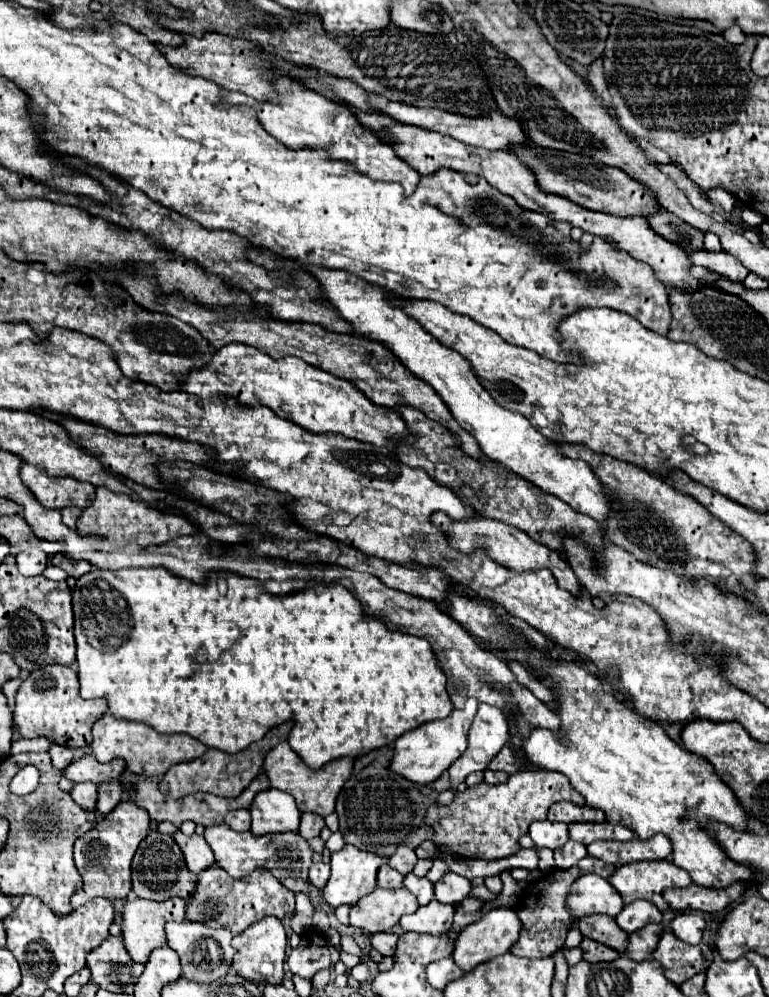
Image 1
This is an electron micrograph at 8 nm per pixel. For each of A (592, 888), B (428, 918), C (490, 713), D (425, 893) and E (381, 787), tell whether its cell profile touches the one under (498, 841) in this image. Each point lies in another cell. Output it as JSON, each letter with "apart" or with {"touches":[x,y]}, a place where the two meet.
{"A":"apart","B":"apart","C":{"touches":[447,804]},"D":"apart","E":{"touches":[427,822]}}

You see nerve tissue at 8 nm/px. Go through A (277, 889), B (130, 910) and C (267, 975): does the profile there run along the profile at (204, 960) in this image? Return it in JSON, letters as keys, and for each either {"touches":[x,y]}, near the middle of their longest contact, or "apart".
{"A":{"touches":[209,925]},"B":{"touches":[165,933]},"C":{"touches":[234,949]}}

